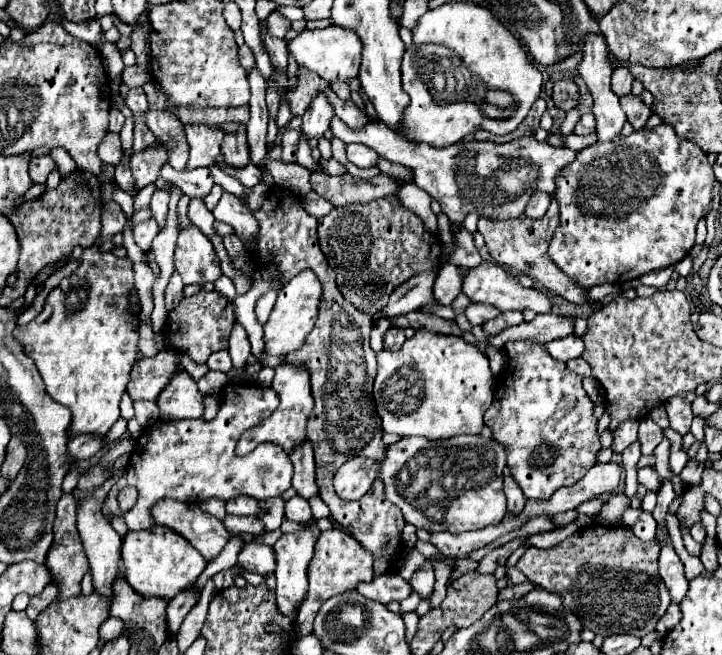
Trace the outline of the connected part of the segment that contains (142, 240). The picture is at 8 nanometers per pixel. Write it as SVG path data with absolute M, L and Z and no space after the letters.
M150 218L150 220L142 222L142 224L136 224L134 226L134 240L136 240L138 248L144 250L144 252L148 252L150 244L156 238L158 232L160 232L160 226L158 226L158 222L154 218Z

